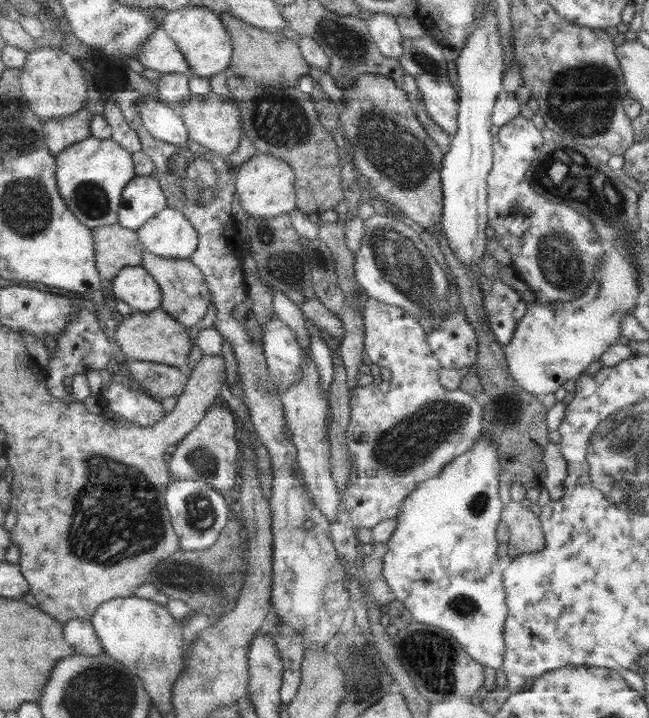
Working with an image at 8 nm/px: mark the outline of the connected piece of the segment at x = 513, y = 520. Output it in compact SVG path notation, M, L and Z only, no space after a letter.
M512 500L504 505L503 522L510 531L508 559L543 550L546 538L542 522L521 501Z

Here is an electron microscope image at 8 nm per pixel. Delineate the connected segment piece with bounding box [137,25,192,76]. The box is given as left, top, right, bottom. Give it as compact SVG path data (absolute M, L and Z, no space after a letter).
M162 25L152 33L149 40L141 47L137 60L144 65L145 69L158 73L179 73L192 76L191 67L184 54Z

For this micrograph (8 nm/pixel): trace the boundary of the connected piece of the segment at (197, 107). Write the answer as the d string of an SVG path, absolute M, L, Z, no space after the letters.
M214 92L208 95L193 95L191 99L182 104L183 118L188 125L190 138L201 144L204 150L212 150L218 154L232 157L238 152L242 144L242 127L246 127L240 119L240 110L232 99L222 98Z

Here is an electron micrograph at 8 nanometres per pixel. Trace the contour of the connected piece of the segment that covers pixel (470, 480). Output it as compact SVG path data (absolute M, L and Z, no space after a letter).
M486 432L478 444L474 446L474 450L466 452L464 456L456 458L454 462L448 464L444 468L440 476L436 479L427 480L426 483L420 483L420 486L404 501L402 513L398 516L399 526L392 540L387 545L389 552L385 557L385 578L389 586L396 594L397 600L400 600L408 609L411 610L414 620L432 624L448 630L456 636L471 654L475 660L492 669L500 670L503 667L503 659L506 655L506 620L508 607L506 604L506 590L502 590L502 570L500 570L500 542L498 542L498 526L500 526L500 450L498 446L492 442L492 438L486 436Z

